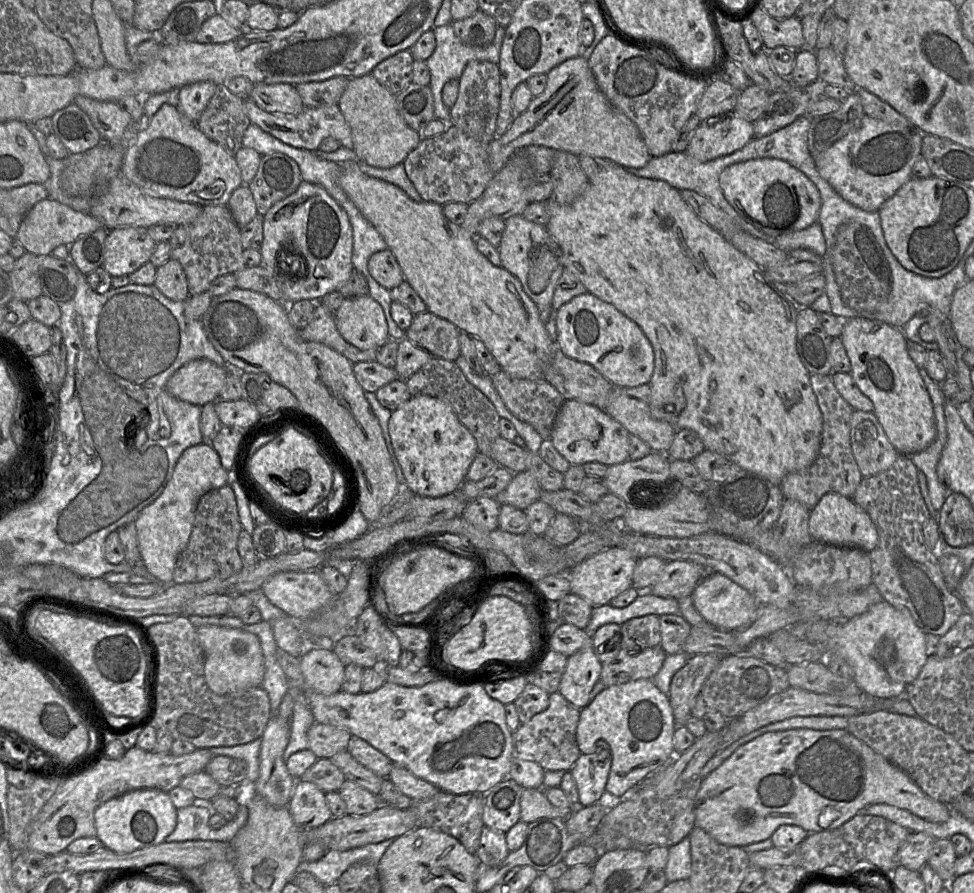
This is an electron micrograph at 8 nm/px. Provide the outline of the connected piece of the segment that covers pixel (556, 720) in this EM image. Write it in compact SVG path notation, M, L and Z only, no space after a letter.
M559 692L549 694L548 707L513 732L515 756L539 764L545 771L569 771L581 755L576 741L580 710Z

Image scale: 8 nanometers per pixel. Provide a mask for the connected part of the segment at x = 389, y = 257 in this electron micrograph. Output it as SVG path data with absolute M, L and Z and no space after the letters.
M388 248L372 254L367 266L370 275L388 290L399 286L405 280L401 267Z

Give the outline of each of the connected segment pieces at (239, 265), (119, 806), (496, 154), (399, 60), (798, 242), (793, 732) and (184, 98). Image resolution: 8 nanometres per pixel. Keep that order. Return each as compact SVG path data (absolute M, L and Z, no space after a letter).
M227 205L203 206L200 215L192 223L177 226L168 240L170 257L181 264L190 296L208 291L217 277L236 273L246 267L240 230Z
M137 789L112 798L94 811L96 837L103 846L117 853L130 853L137 849L163 843L177 823L177 808L168 792L158 789Z
M582 56L570 58L547 73L547 83L542 94L534 96L528 108L516 116L501 137L488 145L489 165L498 173L519 150L529 145L541 145L556 151L570 152L576 156L587 155L612 161L623 168L642 168L651 158L637 126L607 100L599 89L588 61Z
M403 50L381 61L373 68L371 74L396 96L412 83L413 61L410 50Z
M818 222L813 223L803 230L777 236L773 244L785 252L804 248L813 251L820 257L826 252L825 238L822 227Z
M797 728L768 732L756 737L750 742L737 748L718 768L703 778L695 798L695 826L706 831L713 839L721 844L744 847L770 838L775 830L781 825L800 826L808 833L833 830L853 818L867 806L877 803L888 804L900 809L905 809L924 820L934 823L946 822L950 817L950 805L934 800L925 794L904 771L854 737L846 729L813 730L808 728Z
M209 81L182 86L179 92L178 109L192 122L197 123L214 95L216 86L213 82Z

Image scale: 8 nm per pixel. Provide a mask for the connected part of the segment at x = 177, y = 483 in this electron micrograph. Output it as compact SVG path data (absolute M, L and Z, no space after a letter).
M209 442L191 446L179 457L162 493L144 507L134 520L140 558L161 584L175 584L172 575L178 556L186 548L199 499L208 491L228 485L231 471L221 465L219 455Z

